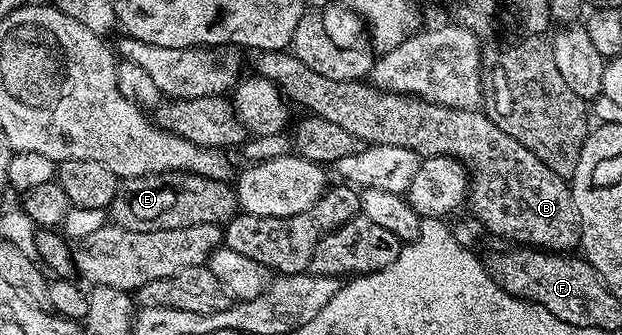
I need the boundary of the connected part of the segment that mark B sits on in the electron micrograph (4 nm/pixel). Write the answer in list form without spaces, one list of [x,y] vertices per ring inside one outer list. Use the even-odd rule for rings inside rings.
[[[289,50],[284,51],[259,51],[256,59],[258,59],[257,74],[263,79],[272,81],[278,86],[279,91],[286,96],[291,104],[299,103],[305,110],[312,115],[324,117],[324,121],[332,121],[336,125],[341,125],[346,132],[352,133],[352,137],[358,139],[362,145],[400,145],[404,149],[412,149],[418,156],[425,157],[427,155],[447,155],[459,161],[465,166],[468,175],[468,207],[474,210],[474,215],[491,231],[494,235],[499,235],[502,239],[511,239],[511,244],[525,245],[535,249],[541,249],[551,253],[570,253],[570,251],[579,246],[580,236],[578,234],[578,214],[574,208],[574,198],[570,192],[570,183],[565,178],[556,173],[552,173],[552,169],[548,169],[548,165],[544,165],[544,161],[540,161],[540,157],[536,157],[536,153],[532,153],[528,149],[524,149],[524,145],[520,145],[520,141],[516,141],[516,137],[508,137],[508,133],[504,133],[504,129],[500,129],[494,124],[494,120],[488,118],[485,110],[482,109],[456,109],[455,107],[445,107],[439,103],[433,103],[427,99],[418,99],[415,95],[397,95],[395,91],[379,91],[377,87],[366,81],[349,79],[348,81],[336,81],[332,77],[324,77],[321,73],[316,73],[316,69],[308,69],[308,65],[304,65],[304,61],[300,61],[300,57],[296,57]]]

